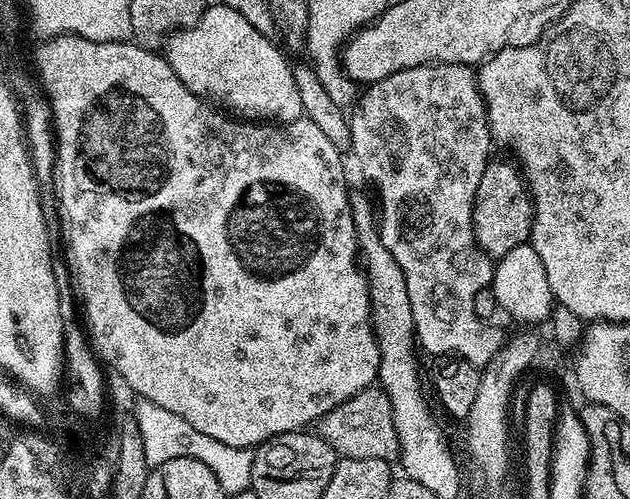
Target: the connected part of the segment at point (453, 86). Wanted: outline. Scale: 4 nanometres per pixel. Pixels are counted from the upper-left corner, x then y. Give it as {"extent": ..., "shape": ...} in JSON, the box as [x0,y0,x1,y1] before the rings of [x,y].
{"extent":[350,63,504,369],"shape":[[[429,63],[423,67],[409,67],[403,71],[397,71],[392,73],[392,77],[384,77],[380,81],[369,84],[361,92],[353,111],[355,123],[350,127],[350,147],[354,150],[354,155],[358,158],[363,173],[374,182],[374,187],[378,190],[379,196],[377,195],[377,198],[380,200],[382,240],[388,249],[388,253],[392,253],[392,257],[396,257],[396,265],[400,265],[400,269],[404,273],[404,281],[408,285],[408,301],[412,305],[414,337],[417,346],[423,352],[426,350],[427,356],[430,357],[452,355],[468,361],[473,367],[479,369],[485,367],[486,363],[492,361],[492,357],[496,357],[496,353],[501,349],[504,334],[502,335],[500,328],[490,327],[494,325],[487,325],[483,320],[478,319],[474,308],[476,293],[487,290],[491,286],[496,264],[495,260],[484,254],[480,249],[480,245],[474,236],[474,222],[472,221],[476,189],[480,185],[480,177],[484,173],[487,163],[492,158],[492,152],[490,152],[490,147],[492,148],[490,126],[486,120],[486,106],[478,88],[478,76],[475,68],[465,63]]]}

